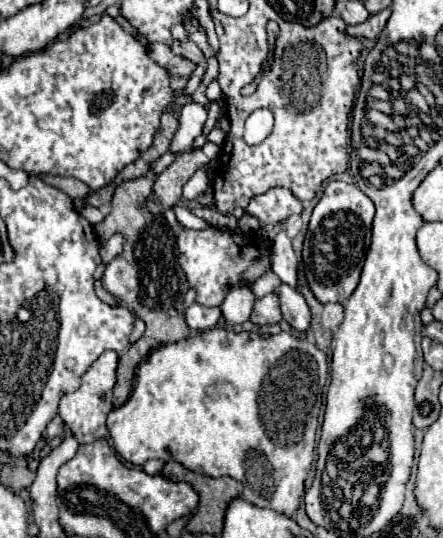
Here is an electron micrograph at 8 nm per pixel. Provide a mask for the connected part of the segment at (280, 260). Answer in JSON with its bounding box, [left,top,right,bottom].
[272,232,296,288]

